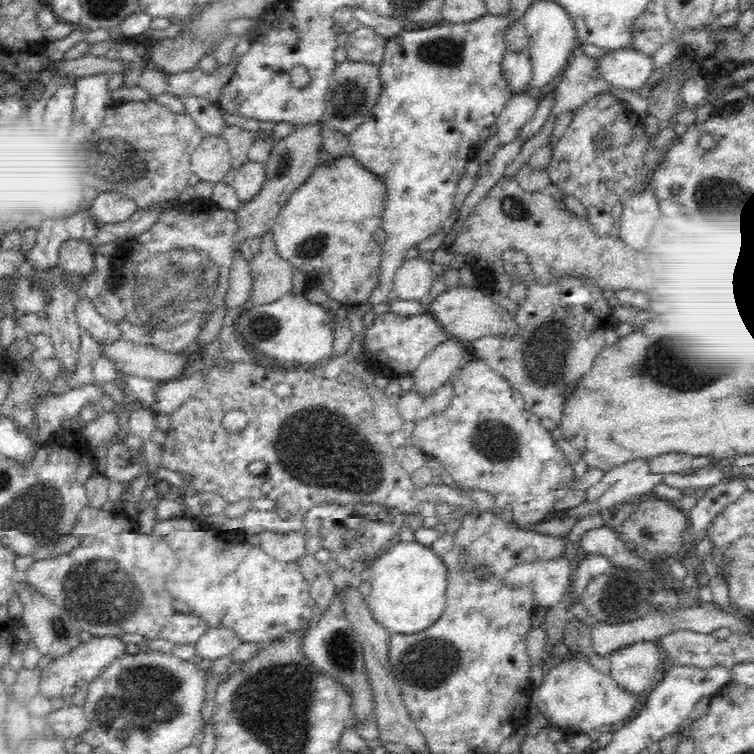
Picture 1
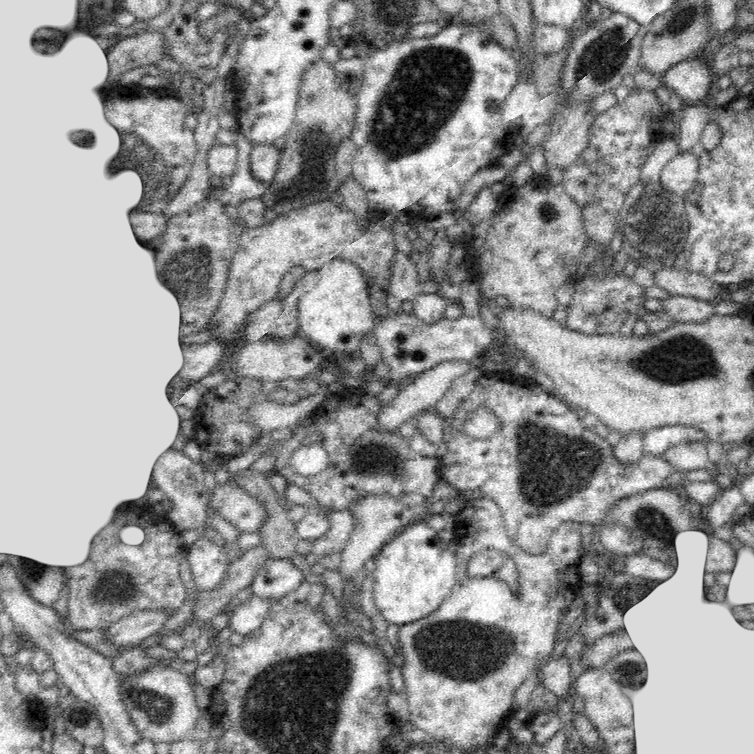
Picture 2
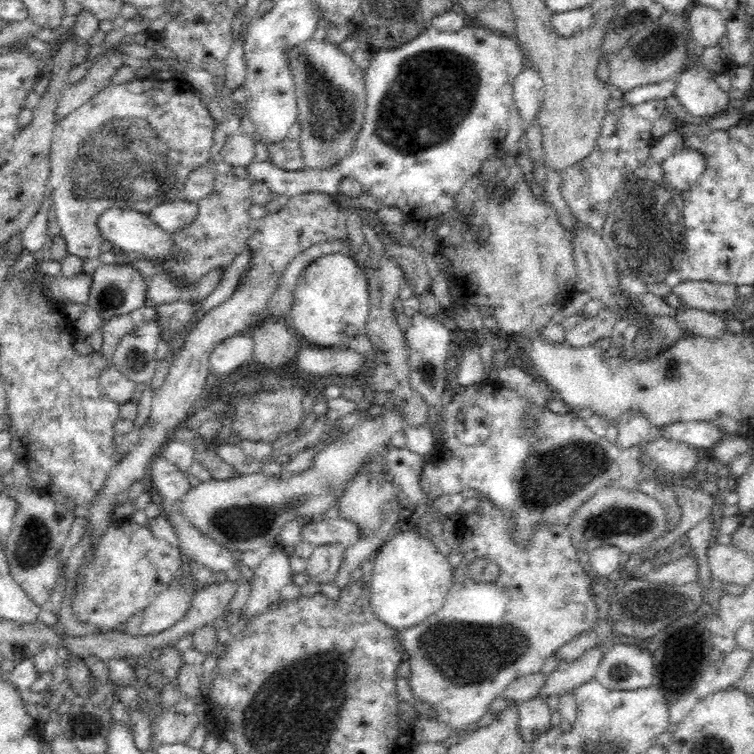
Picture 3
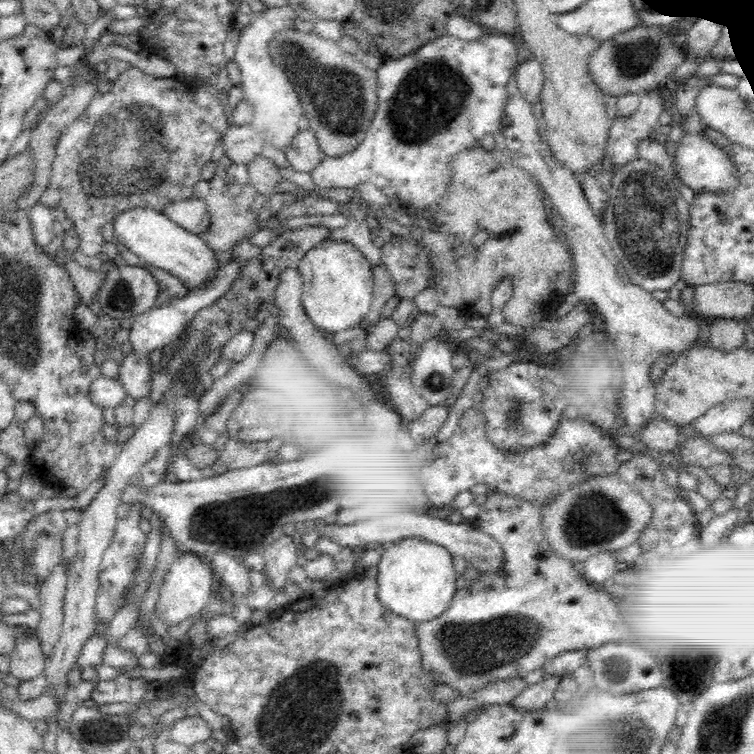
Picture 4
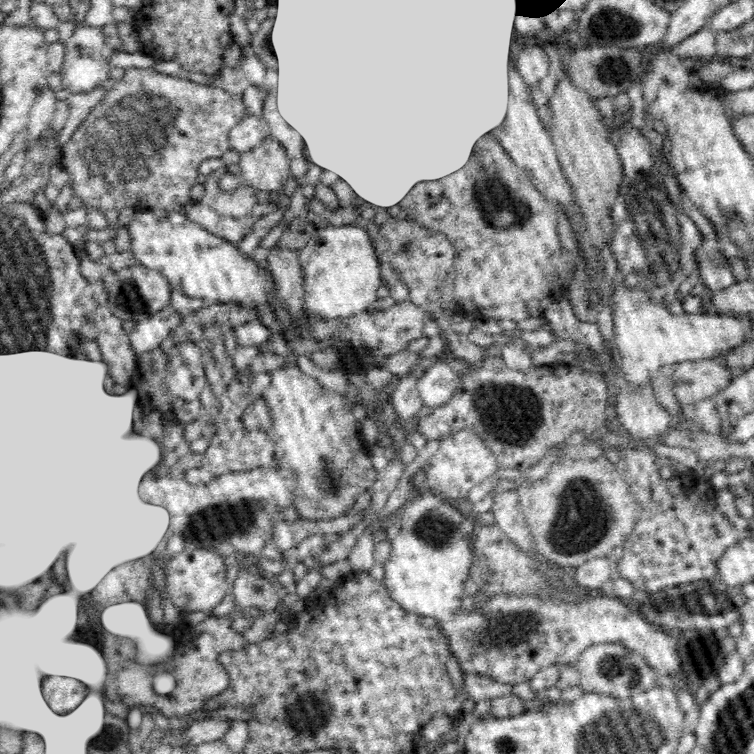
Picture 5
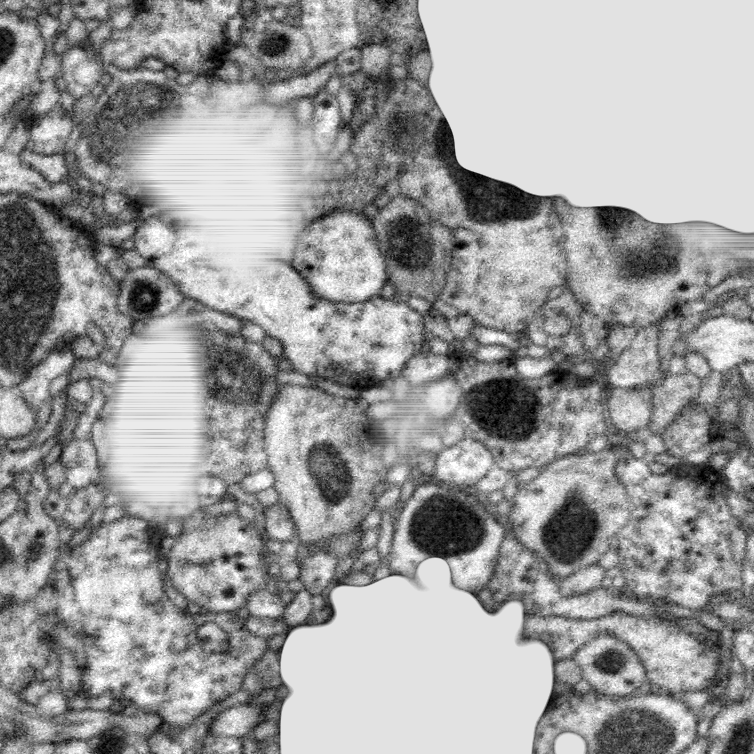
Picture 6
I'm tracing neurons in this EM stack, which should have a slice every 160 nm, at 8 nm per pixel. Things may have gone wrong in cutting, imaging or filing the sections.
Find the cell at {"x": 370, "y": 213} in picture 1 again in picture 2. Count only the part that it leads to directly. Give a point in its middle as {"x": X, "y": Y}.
{"x": 324, "y": 236}

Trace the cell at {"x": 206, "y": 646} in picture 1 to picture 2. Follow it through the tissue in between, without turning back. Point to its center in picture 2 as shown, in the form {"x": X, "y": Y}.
{"x": 244, "y": 619}

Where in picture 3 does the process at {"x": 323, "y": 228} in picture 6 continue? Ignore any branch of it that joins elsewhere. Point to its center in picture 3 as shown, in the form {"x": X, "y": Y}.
{"x": 330, "y": 306}

